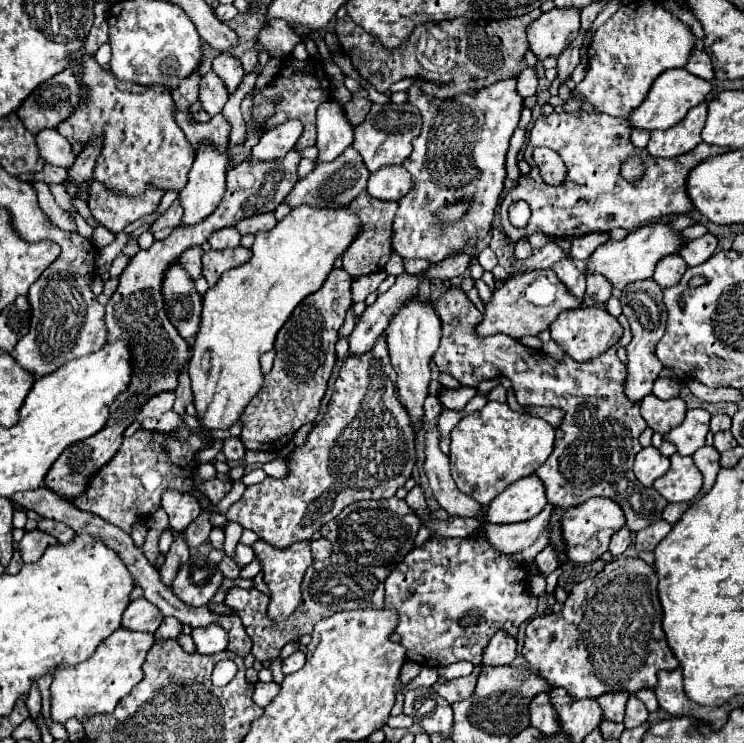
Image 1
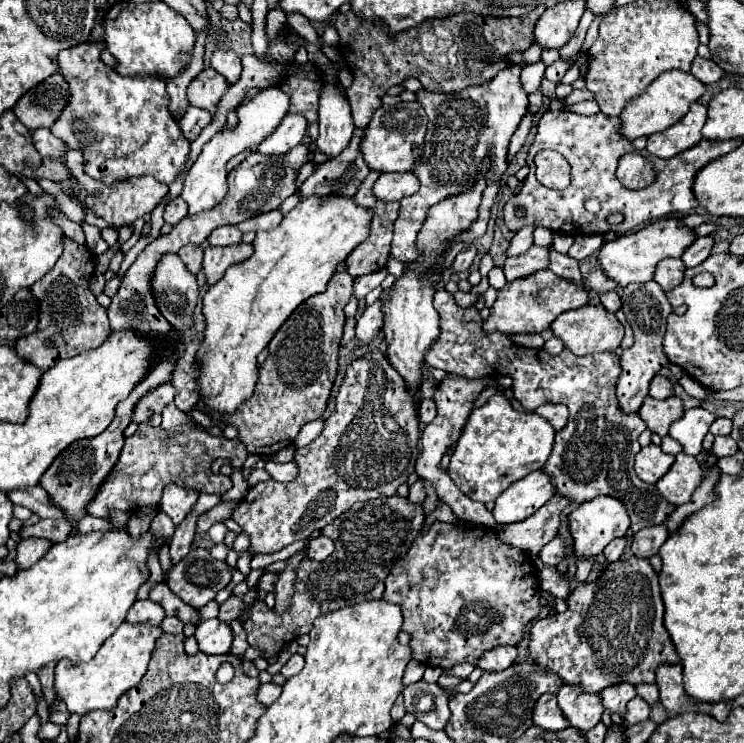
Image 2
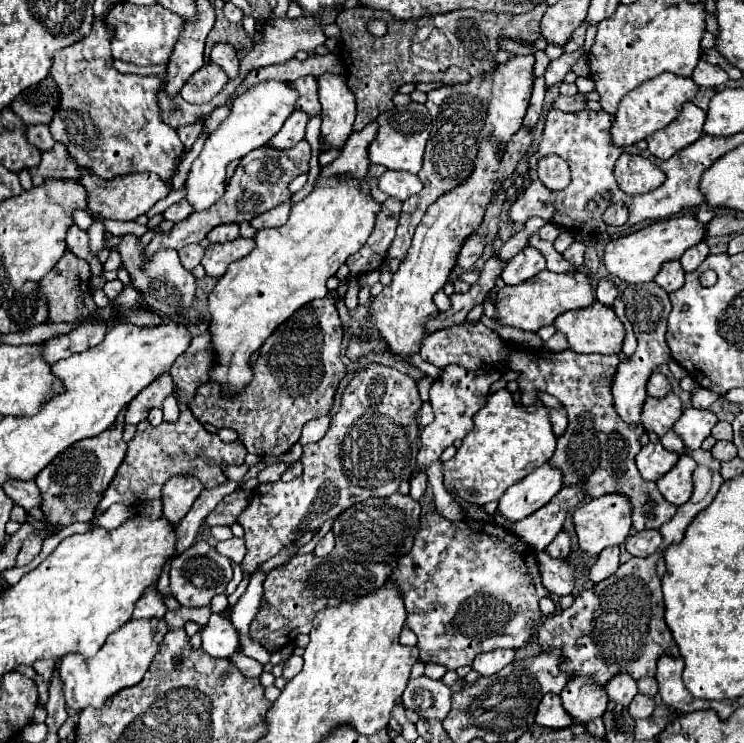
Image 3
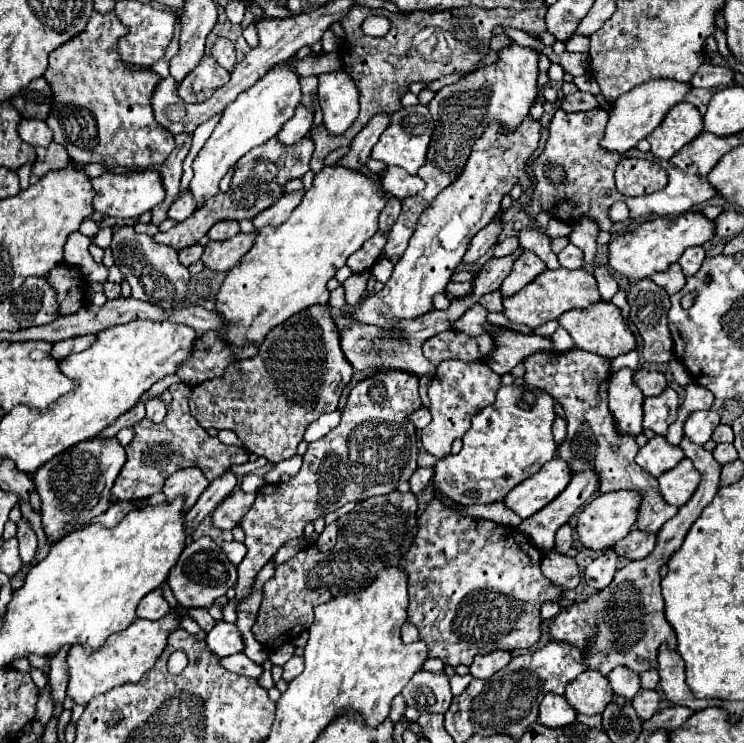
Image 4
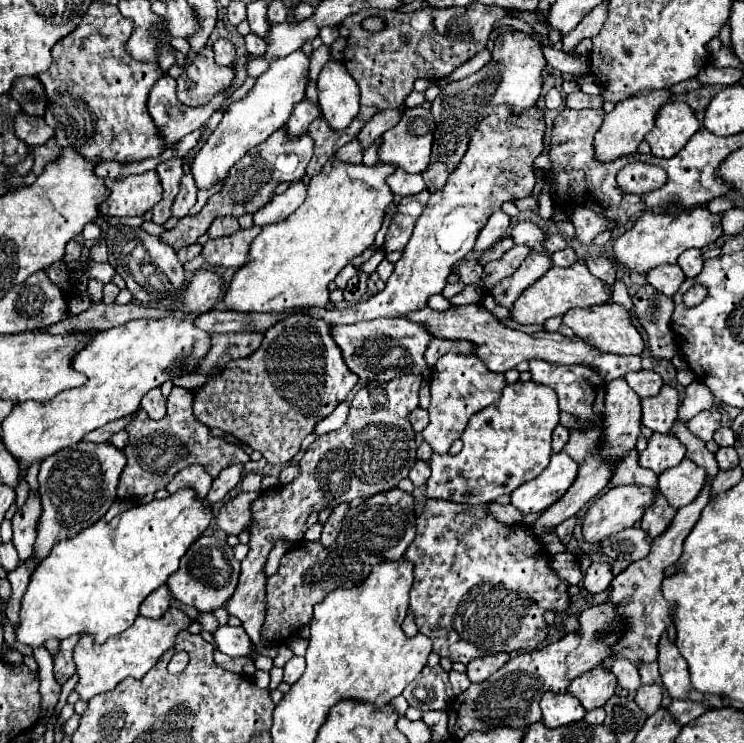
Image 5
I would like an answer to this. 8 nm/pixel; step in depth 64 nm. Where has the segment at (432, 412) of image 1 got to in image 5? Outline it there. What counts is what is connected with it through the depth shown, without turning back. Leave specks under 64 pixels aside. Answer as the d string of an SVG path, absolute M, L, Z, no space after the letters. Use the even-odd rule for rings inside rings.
M416 408L412 414L410 414L410 422L412 422L412 428L416 432L422 432L426 426L428 426L428 412L422 410L422 408Z

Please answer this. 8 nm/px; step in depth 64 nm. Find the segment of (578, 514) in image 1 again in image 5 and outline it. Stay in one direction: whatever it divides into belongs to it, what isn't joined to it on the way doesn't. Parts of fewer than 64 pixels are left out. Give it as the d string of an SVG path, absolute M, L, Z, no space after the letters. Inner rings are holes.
M618 486L618 488L610 488L606 494L602 494L586 510L584 520L582 520L584 540L598 546L608 536L616 536L618 532L622 532L626 528L632 528L642 518L646 506L650 506L652 502L654 502L654 490L652 488L646 488L646 486Z

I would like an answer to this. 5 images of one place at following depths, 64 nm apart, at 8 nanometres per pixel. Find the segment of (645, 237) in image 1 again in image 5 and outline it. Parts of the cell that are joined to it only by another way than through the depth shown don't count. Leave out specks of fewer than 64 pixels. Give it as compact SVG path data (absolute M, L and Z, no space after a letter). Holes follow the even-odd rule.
M690 208L680 212L668 214L654 214L646 212L636 220L636 224L626 230L618 240L614 240L614 260L630 272L648 274L652 268L664 264L676 264L676 258L688 248L704 248L706 244L714 242L722 236L720 226L722 214L710 214L706 208Z

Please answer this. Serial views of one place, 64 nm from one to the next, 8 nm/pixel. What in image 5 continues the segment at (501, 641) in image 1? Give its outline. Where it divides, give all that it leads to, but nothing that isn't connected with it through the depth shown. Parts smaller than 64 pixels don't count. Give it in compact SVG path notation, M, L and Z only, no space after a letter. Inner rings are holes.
M498 652L498 654L490 654L484 658L476 658L472 660L466 668L466 674L470 678L470 682L482 682L486 678L490 678L496 670L500 670L506 662L508 662L508 654L506 652Z

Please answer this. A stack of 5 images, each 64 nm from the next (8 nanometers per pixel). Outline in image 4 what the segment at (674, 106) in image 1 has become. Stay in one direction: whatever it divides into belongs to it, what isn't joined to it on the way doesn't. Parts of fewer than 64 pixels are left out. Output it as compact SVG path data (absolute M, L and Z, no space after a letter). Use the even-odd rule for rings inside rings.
M658 78L658 80L650 80L646 84L640 84L640 86L632 88L630 92L626 92L624 96L620 96L620 100L616 100L614 108L610 110L608 128L606 128L606 134L602 140L604 148L608 148L612 152L620 152L620 154L634 148L642 138L646 138L654 128L658 128L662 124L662 120L666 118L670 108L680 104L690 90L692 90L692 86L688 82L678 82L672 78Z

